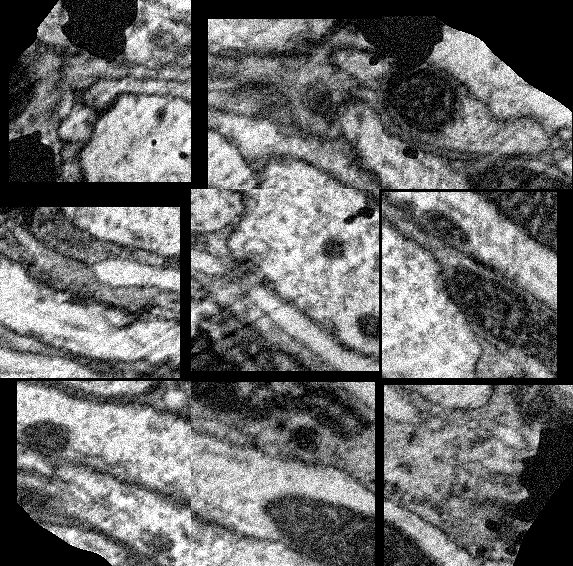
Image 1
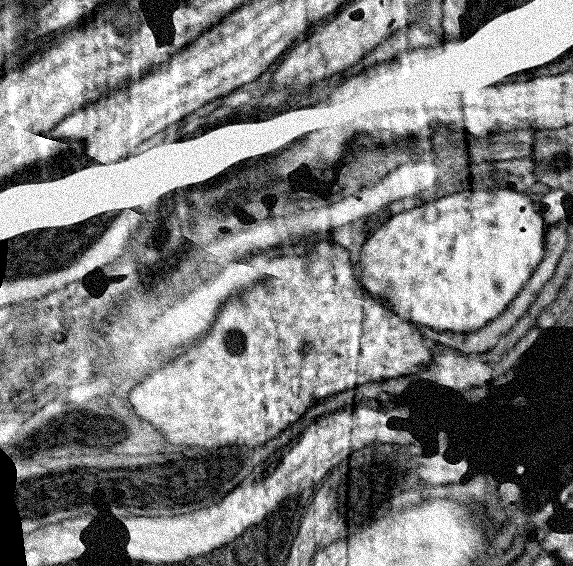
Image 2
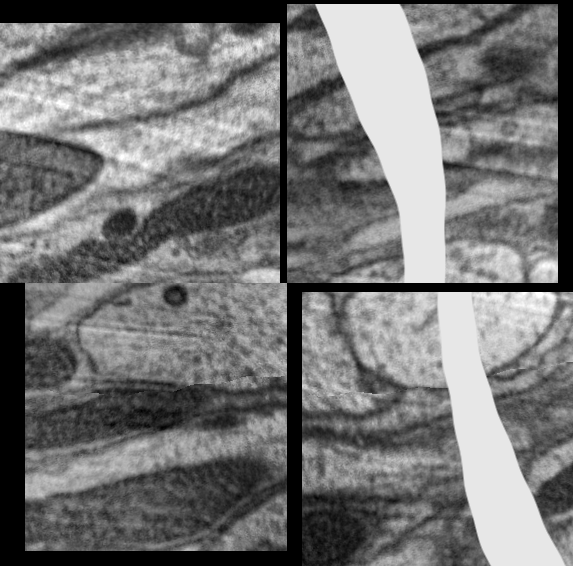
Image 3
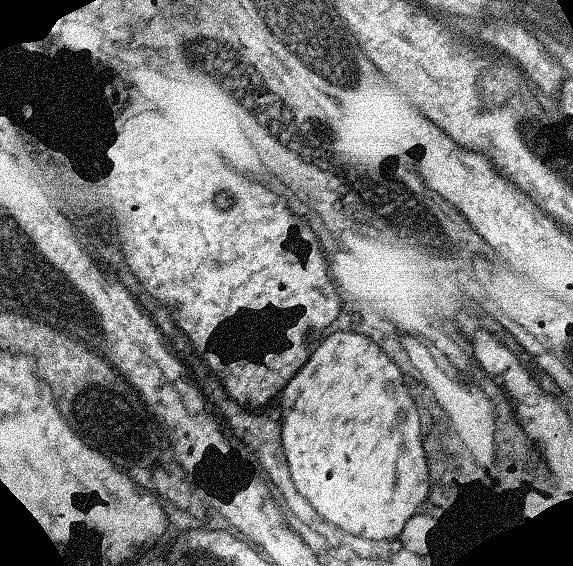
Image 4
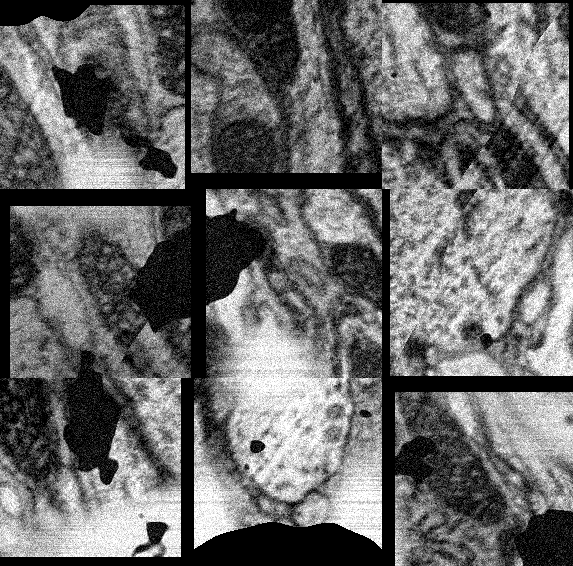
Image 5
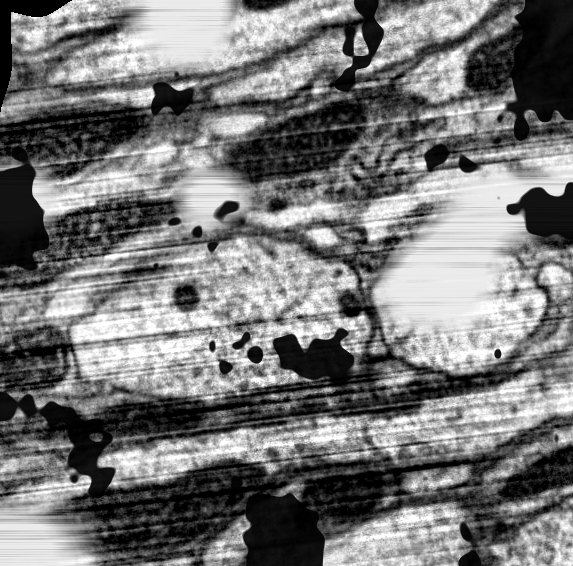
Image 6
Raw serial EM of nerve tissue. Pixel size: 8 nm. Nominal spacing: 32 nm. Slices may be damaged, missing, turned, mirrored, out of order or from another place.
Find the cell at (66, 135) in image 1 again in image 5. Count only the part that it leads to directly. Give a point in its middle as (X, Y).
(311, 514)

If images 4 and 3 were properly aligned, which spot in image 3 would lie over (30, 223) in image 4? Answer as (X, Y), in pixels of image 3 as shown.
(159, 462)

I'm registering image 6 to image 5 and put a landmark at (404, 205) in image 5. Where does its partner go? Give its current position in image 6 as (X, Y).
(187, 359)

